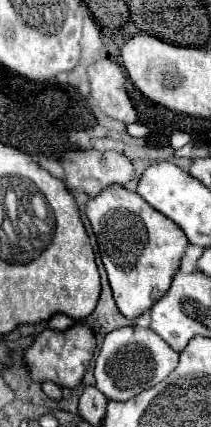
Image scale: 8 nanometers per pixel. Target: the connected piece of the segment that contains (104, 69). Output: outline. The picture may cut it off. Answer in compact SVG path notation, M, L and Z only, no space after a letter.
M101 59L87 69L91 83L91 97L97 101L99 109L123 123L135 123L137 113L125 91L125 69L111 59Z

